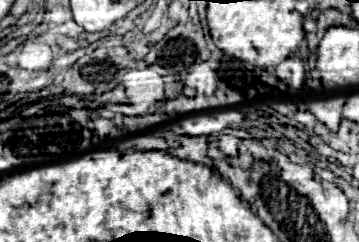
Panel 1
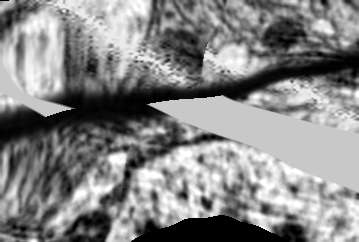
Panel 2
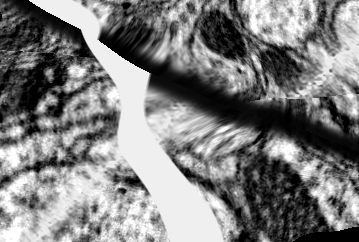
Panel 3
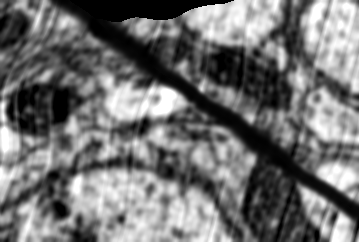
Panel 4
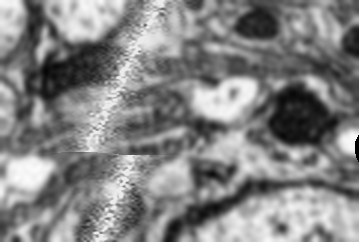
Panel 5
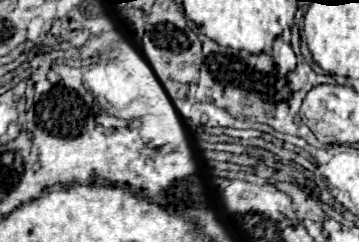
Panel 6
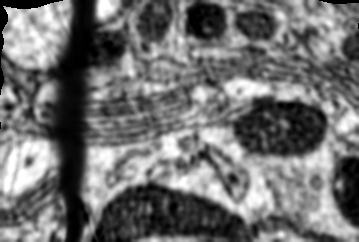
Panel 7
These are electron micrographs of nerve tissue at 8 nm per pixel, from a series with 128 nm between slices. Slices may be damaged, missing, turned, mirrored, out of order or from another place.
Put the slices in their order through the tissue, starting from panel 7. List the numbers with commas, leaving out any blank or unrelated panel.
7, 6, 5, 4, 3, 2, 1

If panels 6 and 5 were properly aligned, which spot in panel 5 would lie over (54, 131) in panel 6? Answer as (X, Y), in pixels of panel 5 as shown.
(293, 143)

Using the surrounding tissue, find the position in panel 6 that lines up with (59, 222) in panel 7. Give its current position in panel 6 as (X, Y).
(306, 227)

